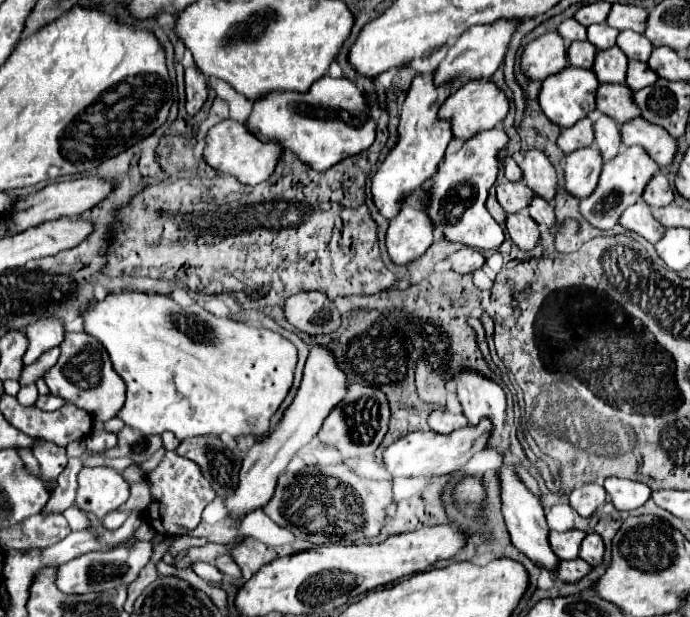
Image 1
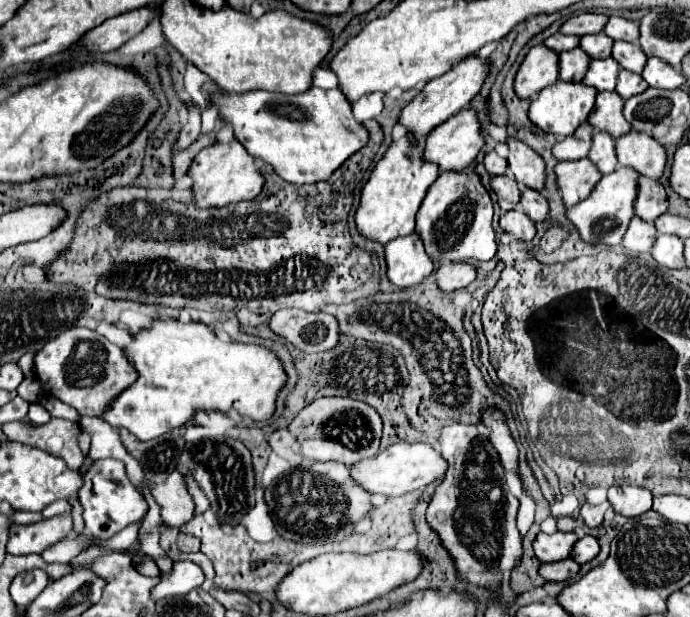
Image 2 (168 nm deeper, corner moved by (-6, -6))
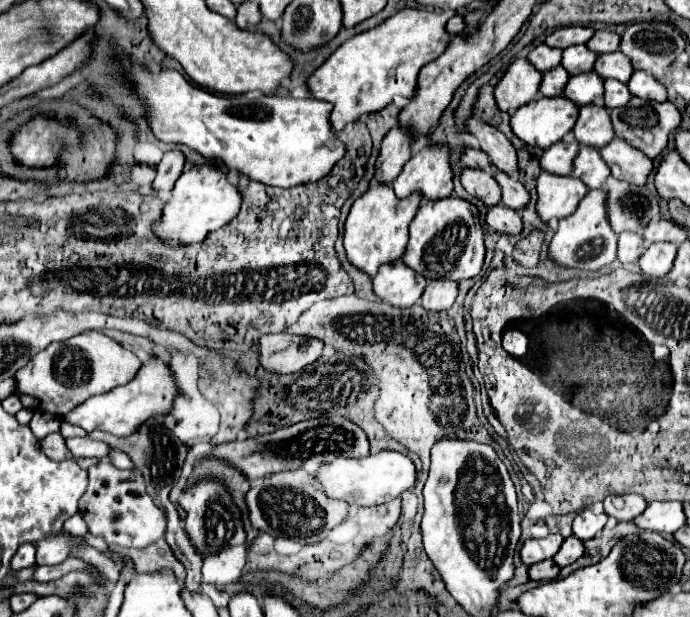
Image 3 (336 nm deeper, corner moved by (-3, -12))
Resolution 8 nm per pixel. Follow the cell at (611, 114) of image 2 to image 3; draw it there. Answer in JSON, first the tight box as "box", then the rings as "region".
{"box":[573,104,615,148],"region":[[[603,104],[581,106],[573,134],[581,144],[605,148],[615,138],[609,108],[605,108]]]}

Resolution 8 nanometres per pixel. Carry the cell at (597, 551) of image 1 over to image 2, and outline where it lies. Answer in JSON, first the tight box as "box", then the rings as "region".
{"box":[572,536,600,564],"region":[[[582,536],[572,550],[572,560],[576,560],[578,564],[590,562],[598,554],[598,550],[600,550],[600,546],[594,536]]]}

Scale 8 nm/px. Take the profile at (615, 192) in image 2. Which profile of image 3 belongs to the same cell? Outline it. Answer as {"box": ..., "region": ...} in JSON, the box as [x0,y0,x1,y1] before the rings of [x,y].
{"box":[549,188,617,270],"region":[[[603,188],[589,190],[579,202],[577,210],[571,216],[559,220],[559,228],[551,240],[549,250],[555,264],[583,270],[599,270],[617,258],[617,234],[613,232],[607,218],[607,192]]]}

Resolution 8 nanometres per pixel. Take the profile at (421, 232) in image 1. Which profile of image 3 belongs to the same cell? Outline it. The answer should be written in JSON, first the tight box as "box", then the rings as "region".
{"box":[373,260,425,308],"region":[[[395,260],[391,264],[383,264],[377,272],[377,276],[373,278],[373,292],[383,300],[389,302],[397,308],[411,308],[423,294],[425,290],[425,278],[417,272],[413,272],[411,268],[407,268],[407,264],[403,264],[403,260]]]}

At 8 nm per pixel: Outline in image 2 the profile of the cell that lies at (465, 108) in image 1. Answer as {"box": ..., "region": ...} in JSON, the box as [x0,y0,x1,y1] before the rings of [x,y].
{"box":[422,108,484,172],"region":[[[464,108],[458,114],[454,114],[452,118],[448,118],[448,122],[436,126],[436,130],[432,130],[432,134],[426,136],[422,158],[424,158],[424,162],[438,164],[440,172],[460,172],[476,160],[482,146],[484,146],[484,138],[480,134],[476,112],[470,108]]]}

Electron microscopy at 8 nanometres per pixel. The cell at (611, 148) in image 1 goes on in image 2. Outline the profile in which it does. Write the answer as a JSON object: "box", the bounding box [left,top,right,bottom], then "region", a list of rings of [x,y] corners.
{"box":[588,132,616,174],"region":[[[596,132],[592,138],[592,148],[588,158],[594,162],[600,174],[610,174],[616,168],[616,152],[614,152],[614,138],[606,132]]]}

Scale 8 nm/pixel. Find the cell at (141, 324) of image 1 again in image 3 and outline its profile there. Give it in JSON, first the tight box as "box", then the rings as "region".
{"box":[67,356,179,436],"region":[[[151,356],[147,362],[143,362],[141,370],[133,378],[133,382],[125,386],[117,386],[107,394],[93,396],[85,400],[85,404],[77,406],[73,412],[69,412],[67,420],[85,428],[87,432],[103,430],[111,432],[115,436],[131,436],[137,432],[149,418],[165,418],[179,396],[179,388],[175,382],[175,374],[171,370],[171,364],[163,356]]]}

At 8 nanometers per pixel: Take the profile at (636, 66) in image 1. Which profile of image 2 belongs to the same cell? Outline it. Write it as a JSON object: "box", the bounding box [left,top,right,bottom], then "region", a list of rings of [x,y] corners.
{"box":[616,70,648,100],"region":[[[620,70],[618,74],[618,84],[616,84],[616,92],[628,100],[640,92],[644,92],[648,88],[648,84],[640,78],[640,74],[632,74],[628,70]]]}

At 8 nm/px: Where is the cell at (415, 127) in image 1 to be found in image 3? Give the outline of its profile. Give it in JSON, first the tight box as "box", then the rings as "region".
{"box":[345,180,423,276],"region":[[[377,180],[371,182],[367,192],[359,196],[351,212],[345,220],[345,252],[347,258],[361,268],[363,272],[375,276],[377,268],[385,262],[393,262],[405,254],[407,242],[409,242],[409,224],[423,200],[421,192],[413,192],[407,198],[397,198],[393,188],[389,184],[379,184]]]}

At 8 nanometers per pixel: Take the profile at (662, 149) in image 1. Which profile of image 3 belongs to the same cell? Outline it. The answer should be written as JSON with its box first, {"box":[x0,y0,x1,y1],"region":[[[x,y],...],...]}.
{"box":[601,138,653,186],"region":[[[613,138],[611,144],[607,144],[601,150],[601,156],[611,168],[613,178],[619,178],[631,184],[645,186],[647,176],[653,170],[653,160],[621,138]]]}

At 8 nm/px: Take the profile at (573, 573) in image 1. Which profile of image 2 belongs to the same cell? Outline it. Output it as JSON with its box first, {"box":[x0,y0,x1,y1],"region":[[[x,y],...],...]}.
{"box":[540,558,580,582],"region":[[[566,558],[566,560],[560,560],[560,562],[550,562],[550,564],[542,564],[540,566],[540,576],[544,580],[558,580],[558,582],[564,582],[568,578],[572,578],[574,574],[578,574],[580,566],[572,560],[572,558]]]}

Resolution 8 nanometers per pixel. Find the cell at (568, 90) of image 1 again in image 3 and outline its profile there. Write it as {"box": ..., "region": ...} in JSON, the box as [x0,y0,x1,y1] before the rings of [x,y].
{"box":[511,96,579,148],"region":[[[565,96],[539,98],[511,114],[513,132],[527,144],[549,148],[573,130],[579,104]]]}

